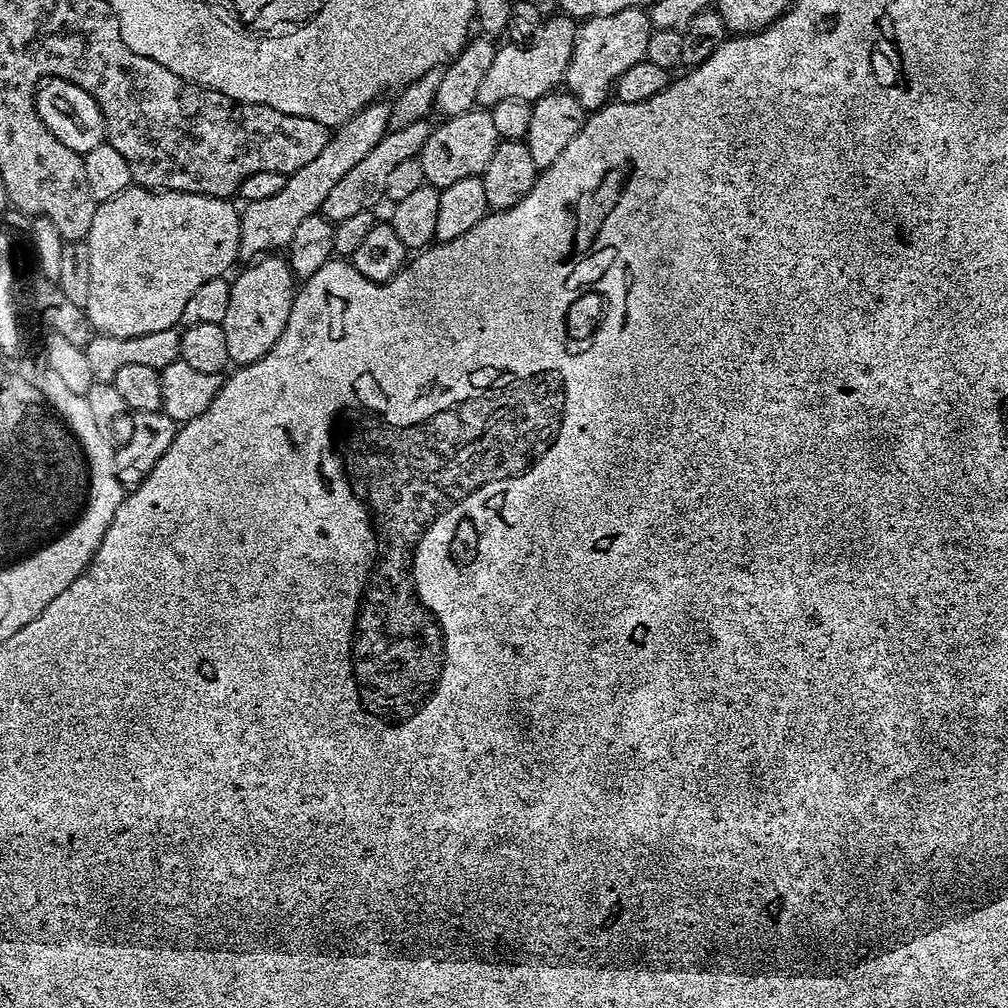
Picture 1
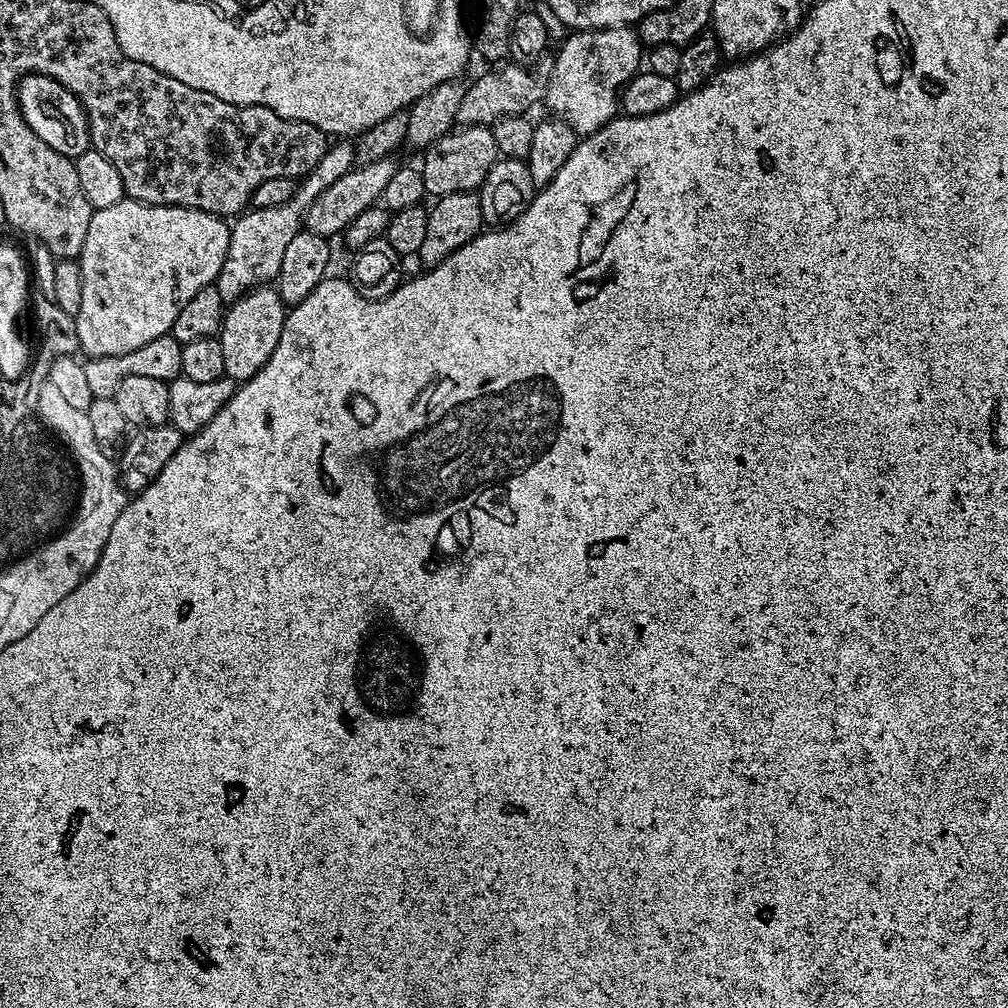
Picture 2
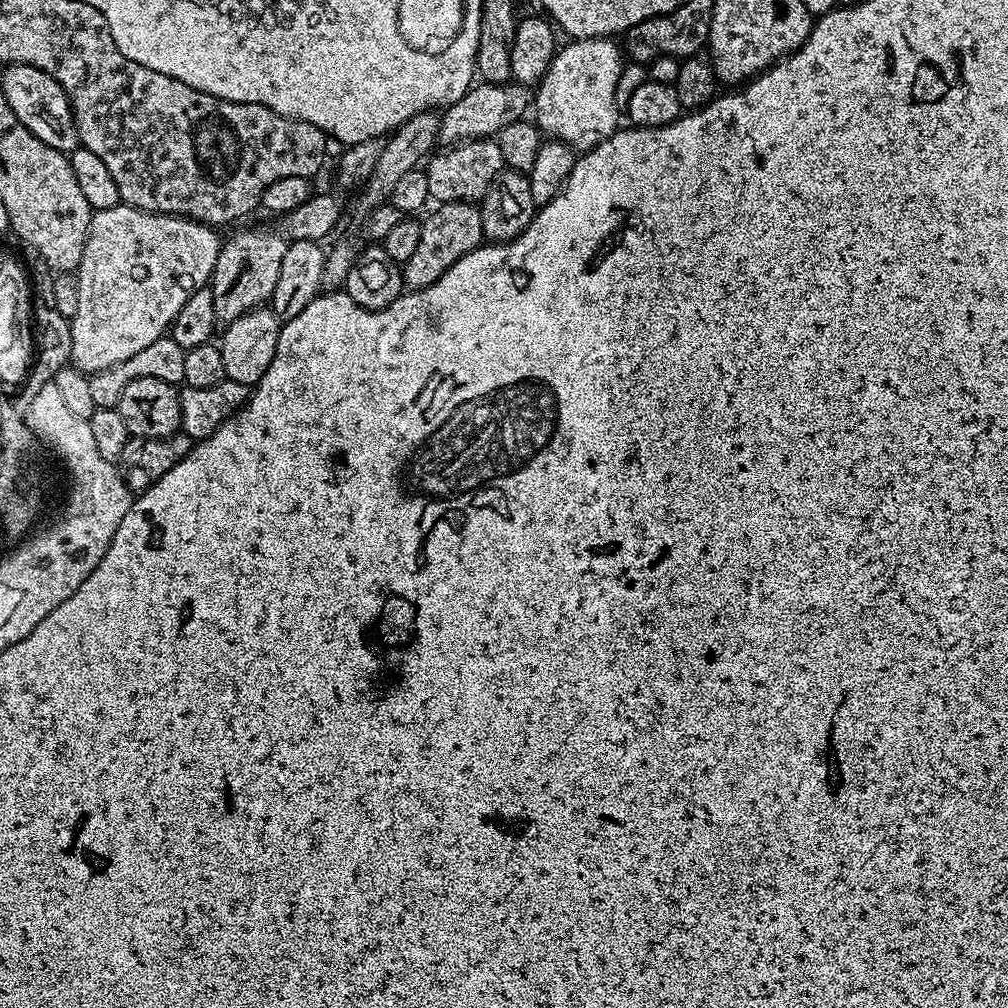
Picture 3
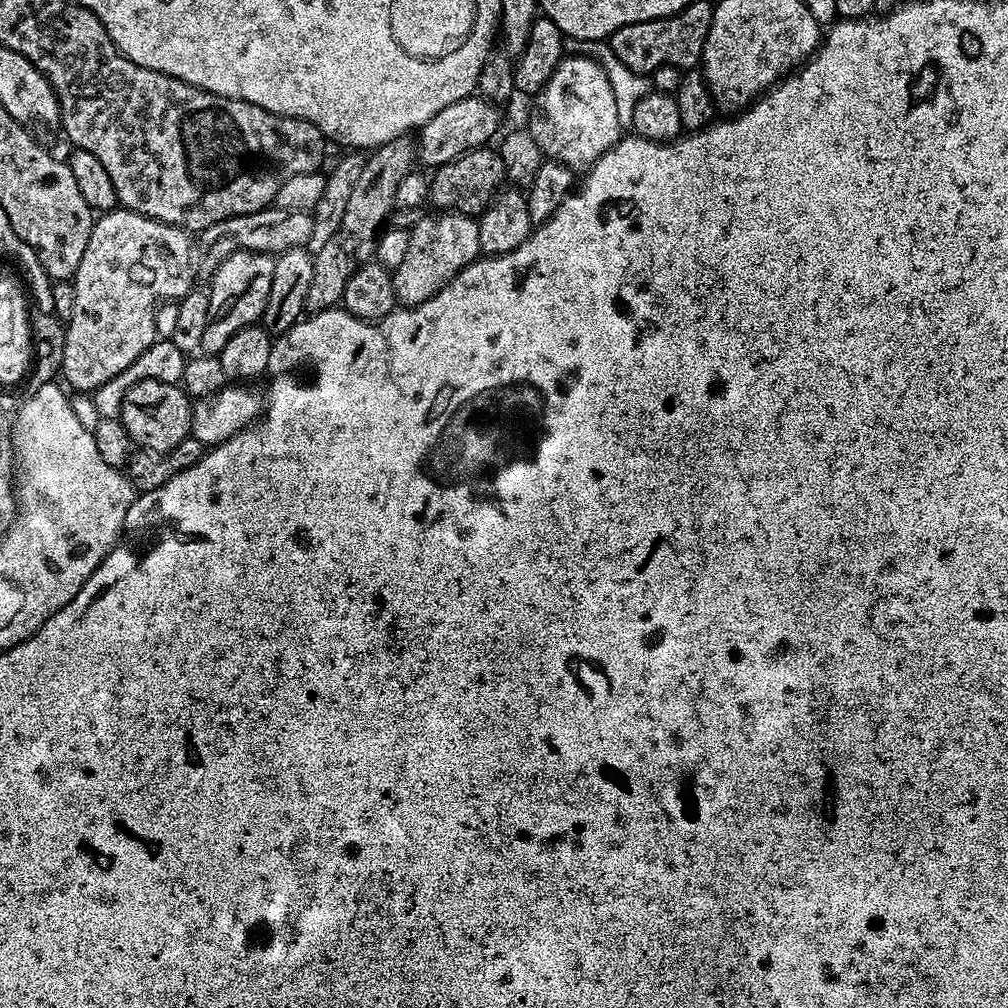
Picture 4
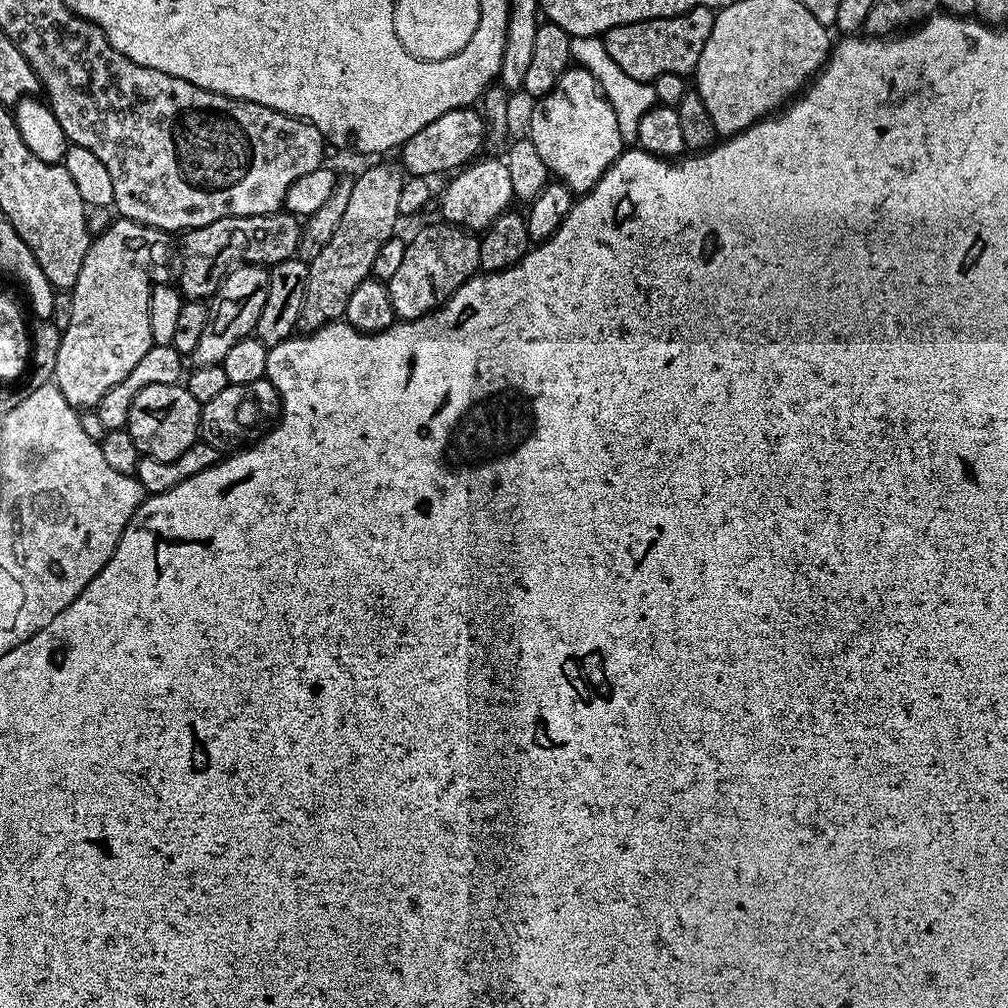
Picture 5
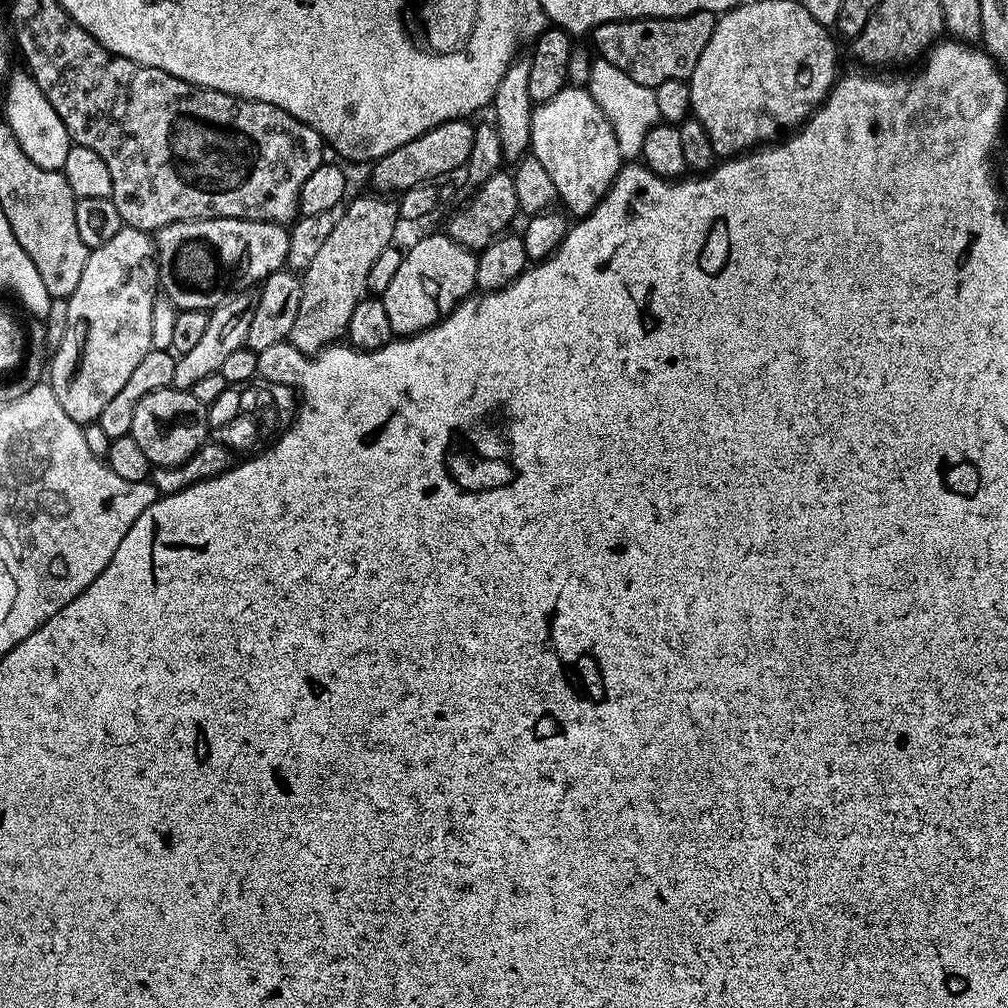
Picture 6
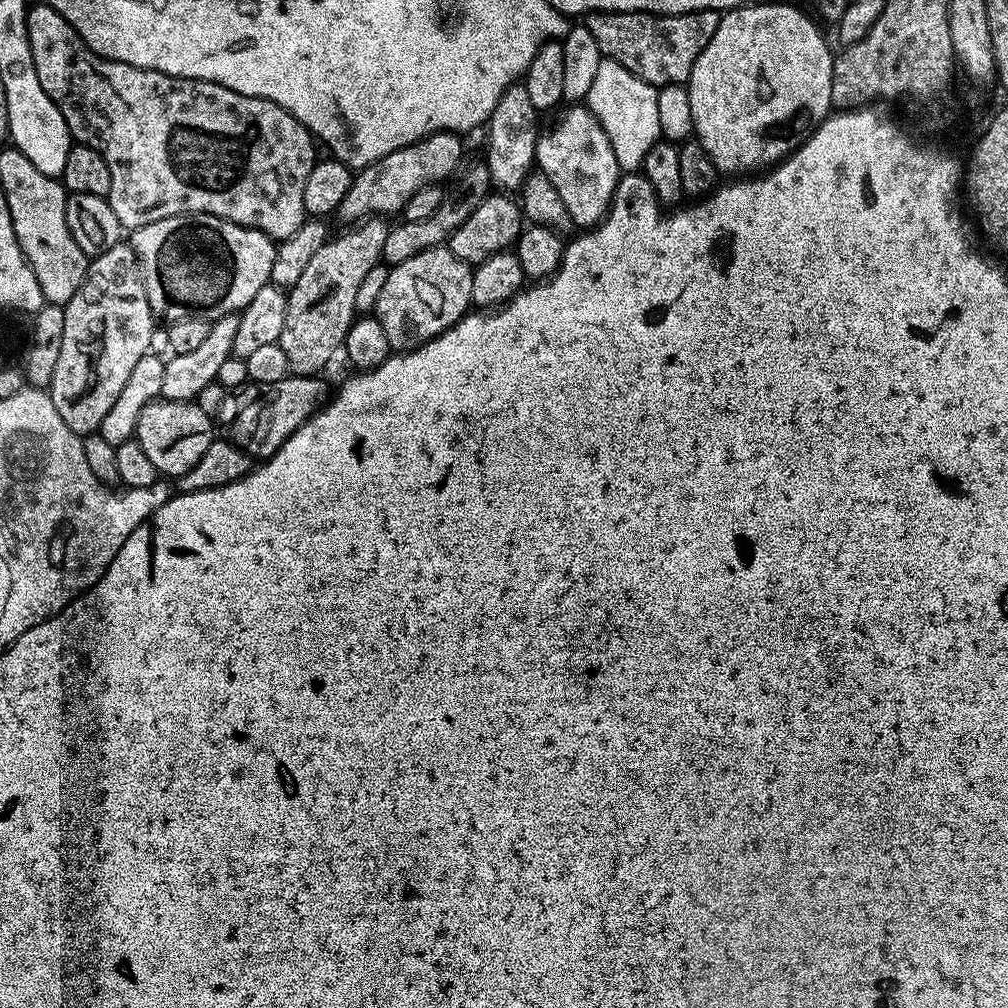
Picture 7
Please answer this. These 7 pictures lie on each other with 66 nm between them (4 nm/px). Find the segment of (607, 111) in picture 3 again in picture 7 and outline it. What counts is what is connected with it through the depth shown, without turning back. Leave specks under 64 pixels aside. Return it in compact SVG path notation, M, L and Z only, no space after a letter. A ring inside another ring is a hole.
M568 106L563 112L564 117L537 139L535 167L558 190L566 210L570 210L573 225L591 230L613 207L622 171L605 130L591 110L587 106Z

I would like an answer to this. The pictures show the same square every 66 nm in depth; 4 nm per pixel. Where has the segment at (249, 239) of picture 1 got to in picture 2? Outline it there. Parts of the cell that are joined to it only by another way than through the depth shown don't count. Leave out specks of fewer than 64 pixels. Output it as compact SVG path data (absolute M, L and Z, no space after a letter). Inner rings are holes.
M333 143L328 153L320 159L320 165L297 183L295 194L286 202L282 202L282 206L252 208L231 221L228 257L226 262L222 262L222 270L215 283L218 294L224 301L239 300L245 292L275 281L280 275L286 246L294 239L294 234L302 231L304 213L310 210L314 198L318 198L318 194L322 194L326 186L334 186L334 182L338 182L342 174L352 171L355 164L356 150L351 143Z

